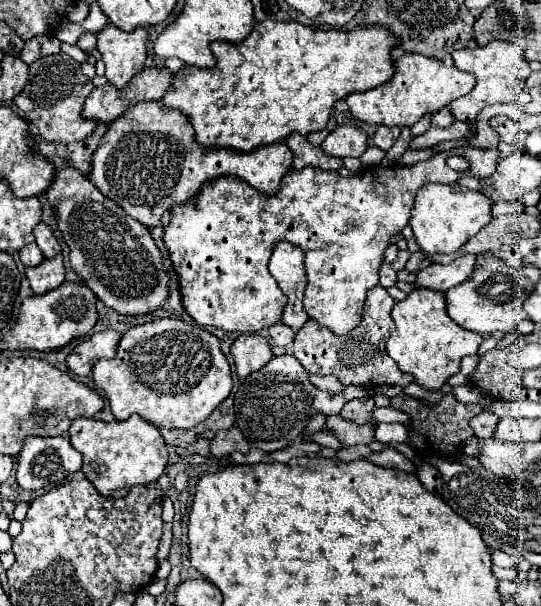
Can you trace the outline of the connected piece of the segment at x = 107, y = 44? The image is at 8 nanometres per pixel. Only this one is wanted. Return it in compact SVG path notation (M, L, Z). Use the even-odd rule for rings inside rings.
M106 24L98 32L98 52L106 64L106 78L112 86L126 86L132 76L144 68L146 60L146 40L144 28L124 32L114 24Z

